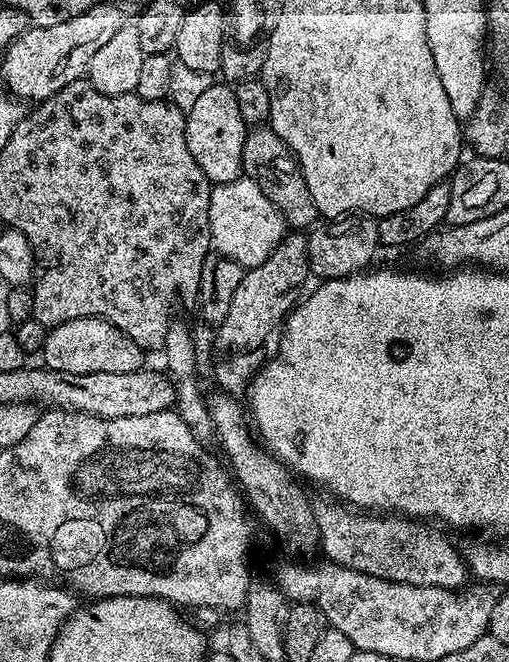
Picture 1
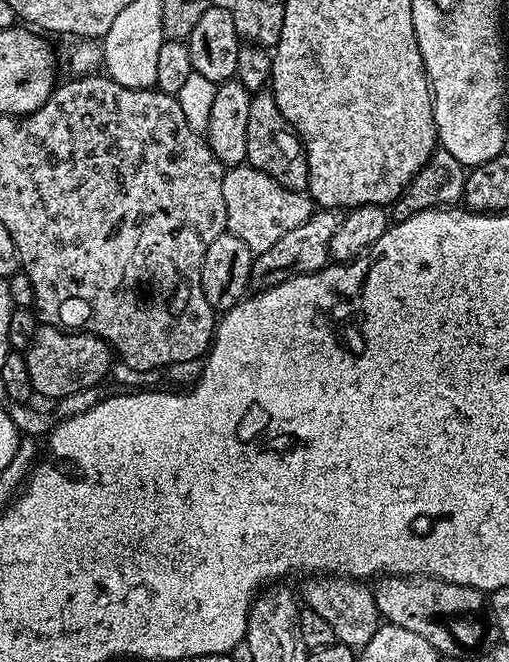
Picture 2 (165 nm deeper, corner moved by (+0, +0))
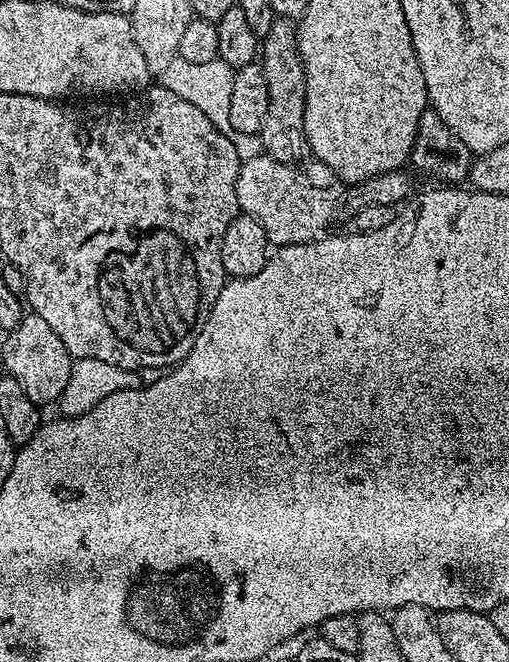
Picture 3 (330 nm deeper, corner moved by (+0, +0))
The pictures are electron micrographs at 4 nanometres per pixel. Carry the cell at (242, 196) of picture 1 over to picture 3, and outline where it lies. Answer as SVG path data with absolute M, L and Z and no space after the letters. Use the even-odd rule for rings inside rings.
M263 154L249 160L247 157L241 163L236 189L240 212L260 223L272 246L304 244L317 239L327 229L324 227L331 222L336 208L338 212L346 191L330 166L319 162L309 163L307 167L283 164Z

